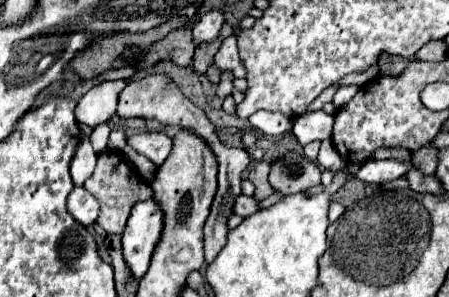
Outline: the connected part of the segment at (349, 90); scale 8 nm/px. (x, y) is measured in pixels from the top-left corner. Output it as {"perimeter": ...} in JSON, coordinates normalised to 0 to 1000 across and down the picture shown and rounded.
{"perimeter":[[[766,286],[766,293],[757,293],[753,300],[753,313],[744,320],[744,354],[748,354],[748,367],[757,367],[757,360],[766,360],[788,320],[797,313],[797,293],[793,286]]]}

